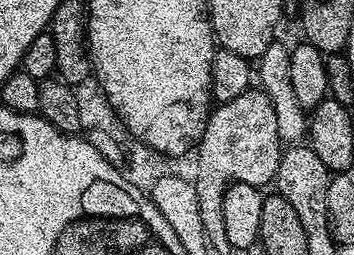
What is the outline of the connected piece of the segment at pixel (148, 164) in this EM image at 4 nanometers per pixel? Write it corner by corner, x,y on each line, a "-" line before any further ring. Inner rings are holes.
85,79
74,85
74,89
77,98
77,111
81,117
79,132
84,140
94,146
97,154
104,156
117,169
121,178
125,178
125,182
133,182
133,186
149,190
154,184
161,182
161,178
184,175
185,169
183,169
184,161
182,159
162,156
157,150
145,146
145,142
137,139
132,132
130,134
113,134
107,138
109,130
107,130
105,122
115,111
98,80
-
97,136
103,136
103,138
97,138

